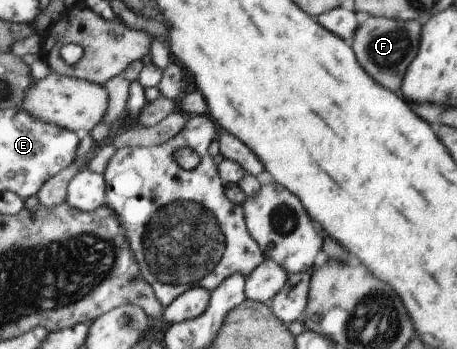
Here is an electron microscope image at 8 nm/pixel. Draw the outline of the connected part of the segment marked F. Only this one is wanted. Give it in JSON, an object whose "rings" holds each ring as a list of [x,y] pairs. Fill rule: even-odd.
{"rings":[[[369,16],[363,23],[356,27],[350,45],[354,47],[354,53],[358,53],[358,61],[362,61],[362,69],[374,77],[380,85],[386,85],[386,89],[394,89],[394,93],[404,83],[405,72],[408,71],[421,41],[421,23],[417,20],[395,20],[383,17]]]}

